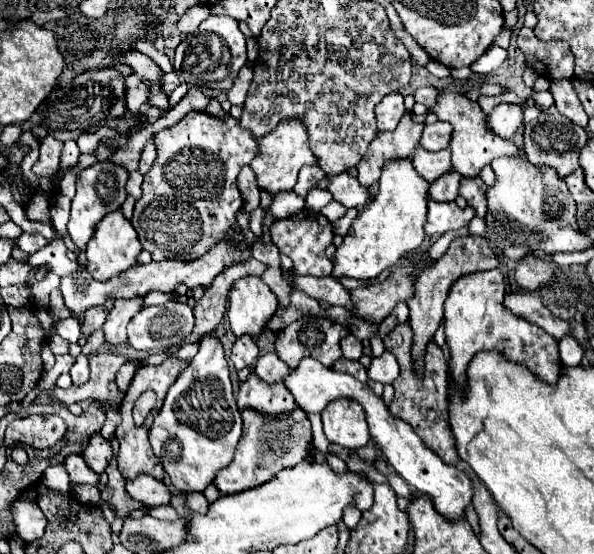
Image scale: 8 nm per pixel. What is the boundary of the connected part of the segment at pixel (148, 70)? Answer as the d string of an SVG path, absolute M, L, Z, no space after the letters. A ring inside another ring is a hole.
M136 50L122 54L122 56L120 56L120 62L122 62L122 64L128 64L138 76L152 80L154 84L156 84L158 78L162 76L162 70L158 68L158 64L156 64L154 60L150 60L146 54L140 54L140 52L136 52Z

